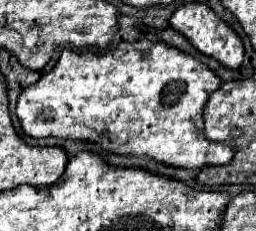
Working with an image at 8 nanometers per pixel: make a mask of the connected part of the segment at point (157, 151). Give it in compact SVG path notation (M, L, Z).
M121 42L113 52L107 54L95 54L95 52L73 52L69 48L65 48L57 60L57 64L53 66L53 70L49 70L47 74L43 74L35 84L27 86L21 90L19 100L17 100L17 118L19 124L23 128L23 132L31 138L63 138L63 140L81 140L81 142L93 142L99 144L105 152L115 154L115 156L131 156L131 158L151 158L155 162L161 162L165 166L173 166L173 168L205 168L205 166L221 166L231 162L233 158L233 148L223 146L223 142L211 142L205 138L203 132L203 108L209 100L209 94L215 92L221 86L221 80L217 78L215 72L211 72L207 66L203 66L199 60L195 60L189 54L179 54L179 50L171 50L171 46L163 46L163 42Z

